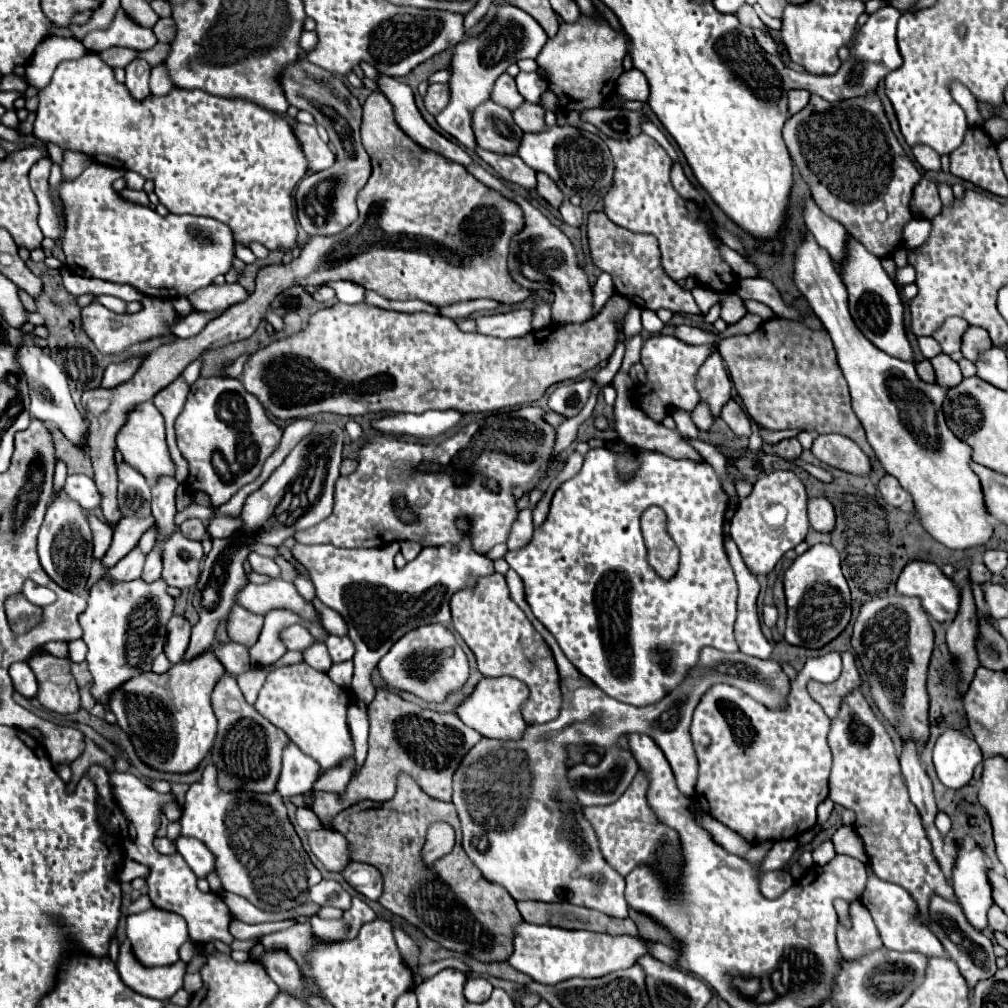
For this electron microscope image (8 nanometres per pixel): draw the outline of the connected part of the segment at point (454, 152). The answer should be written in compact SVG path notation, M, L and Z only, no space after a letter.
M378 74L376 78L378 90L388 98L388 102L394 108L394 120L398 120L398 126L402 128L402 132L406 132L406 136L410 136L416 144L420 144L422 148L434 150L446 158L450 158L452 162L458 164L472 164L474 160L454 142L450 142L448 138L444 138L442 134L438 134L436 130L432 130L424 118L420 116L416 104L414 104L414 96L410 86L398 82L396 78L388 78Z

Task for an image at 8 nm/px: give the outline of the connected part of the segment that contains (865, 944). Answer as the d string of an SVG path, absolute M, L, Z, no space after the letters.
M850 902L848 914L852 926L846 928L838 922L836 930L838 948L846 960L856 960L864 952L878 950L884 946L870 912L866 910L866 906L862 906L862 902Z

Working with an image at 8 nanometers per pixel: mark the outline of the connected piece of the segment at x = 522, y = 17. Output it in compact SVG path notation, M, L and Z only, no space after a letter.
M500 4L494 18L486 26L484 32L470 36L464 42L458 42L452 50L452 62L448 70L452 72L448 86L450 86L450 102L448 106L436 116L438 126L454 136L462 146L466 148L476 148L474 132L470 126L470 114L474 108L486 100L490 100L492 86L496 78L506 72L510 64L522 58L536 58L538 50L542 50L542 44L546 44L548 36L542 30L542 26L524 10L510 6L510 4Z

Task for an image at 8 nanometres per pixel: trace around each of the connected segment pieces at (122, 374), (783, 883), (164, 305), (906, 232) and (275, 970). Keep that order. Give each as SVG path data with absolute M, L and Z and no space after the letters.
M130 358L124 362L114 362L106 368L104 372L104 380L102 380L102 388L114 388L126 380L130 380L134 376L134 372L140 368L142 358Z
M776 870L776 872L764 872L760 874L758 886L762 896L766 898L776 898L780 896L784 890L788 890L792 886L792 876L788 874L788 870Z
M146 296L144 302L146 304L144 304L144 308L138 314L114 314L114 312L110 312L108 308L104 308L98 302L92 302L90 306L86 306L82 310L84 330L92 338L92 342L98 346L100 352L104 352L104 354L124 352L128 346L132 346L136 342L142 342L142 340L148 340L148 338L154 338L154 336L168 334L170 332L168 326L180 320L176 316L170 300L158 300L158 298Z
M910 220L902 228L902 241L908 249L921 246L930 236L930 222L928 220Z
M264 950L264 954L256 962L260 962L266 968L268 976L278 984L280 990L286 990L294 998L306 996L302 976L300 976L300 968L290 954L282 952L282 950L274 950L274 952Z

